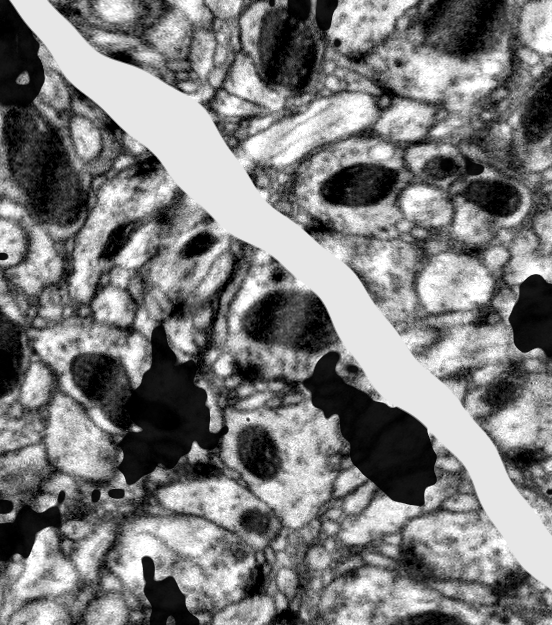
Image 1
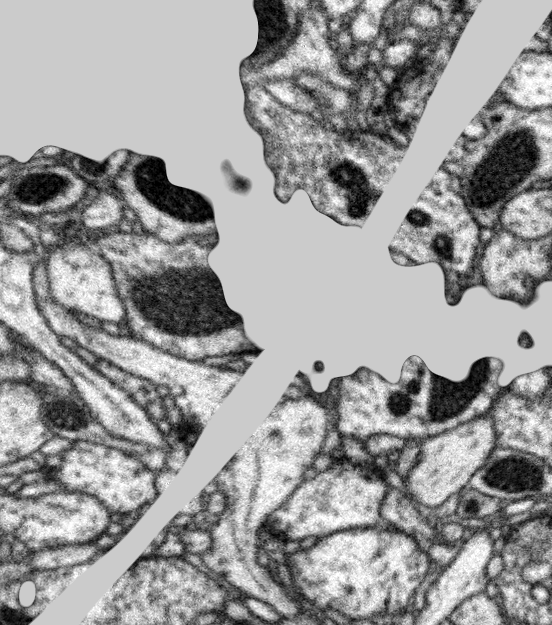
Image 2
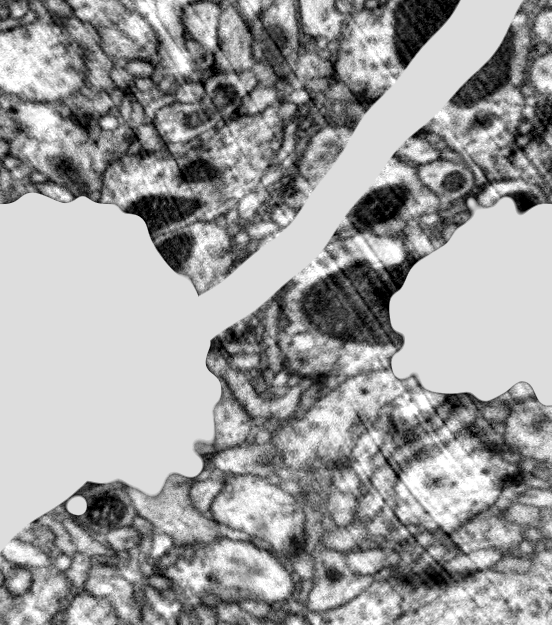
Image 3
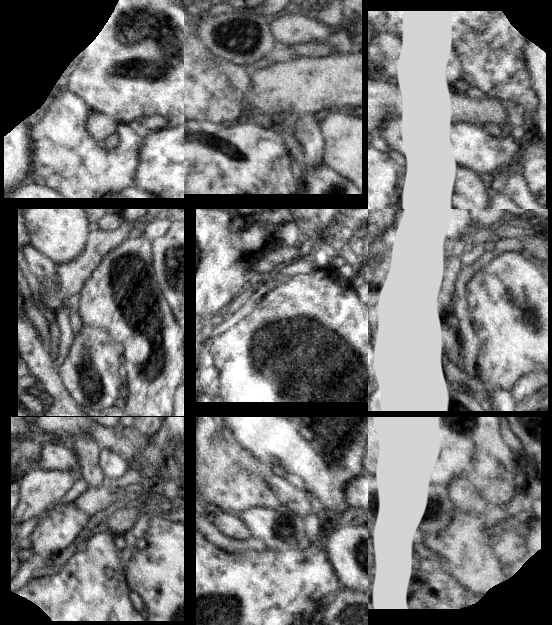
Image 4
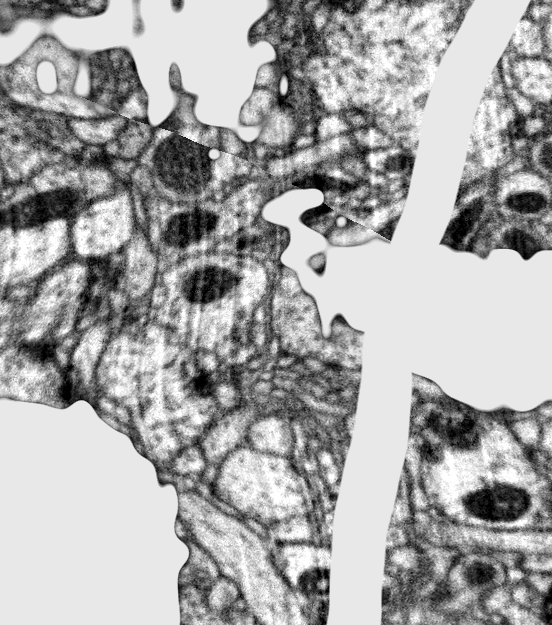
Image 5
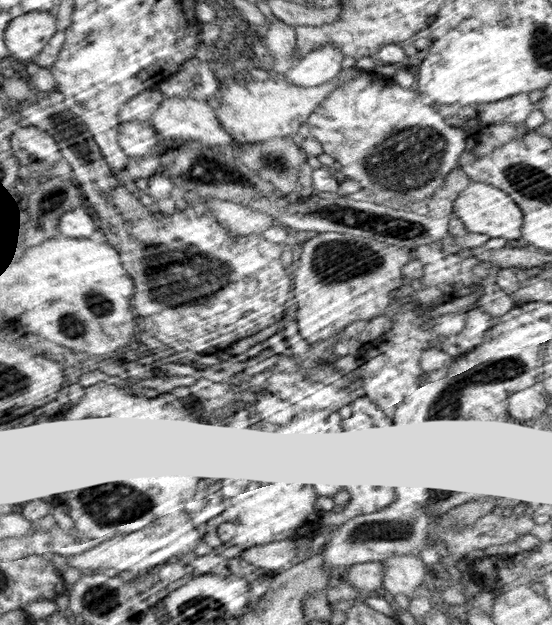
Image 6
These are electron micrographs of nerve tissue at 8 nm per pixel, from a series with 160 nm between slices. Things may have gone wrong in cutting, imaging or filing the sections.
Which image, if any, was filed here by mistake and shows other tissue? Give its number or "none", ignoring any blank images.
none

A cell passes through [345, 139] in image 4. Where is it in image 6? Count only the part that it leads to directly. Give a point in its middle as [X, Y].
[276, 507]

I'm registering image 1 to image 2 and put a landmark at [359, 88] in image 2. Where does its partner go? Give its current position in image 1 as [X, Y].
[210, 91]

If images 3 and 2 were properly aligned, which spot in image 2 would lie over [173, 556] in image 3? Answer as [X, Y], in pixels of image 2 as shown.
[399, 560]

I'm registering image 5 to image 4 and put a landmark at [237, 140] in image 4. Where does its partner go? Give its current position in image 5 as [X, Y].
[150, 416]

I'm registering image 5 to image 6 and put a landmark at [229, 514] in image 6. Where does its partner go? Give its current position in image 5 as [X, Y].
[298, 480]

